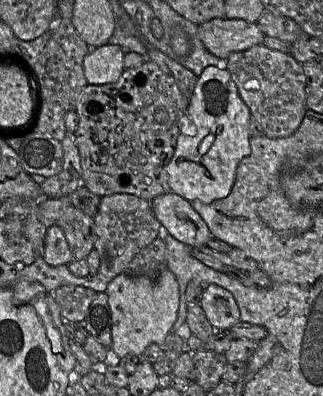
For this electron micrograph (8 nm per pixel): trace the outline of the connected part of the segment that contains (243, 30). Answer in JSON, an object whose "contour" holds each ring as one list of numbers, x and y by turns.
{"contour":[[223,17,199,25,198,36,209,52,227,59,233,52,261,45,266,35,255,23]]}

